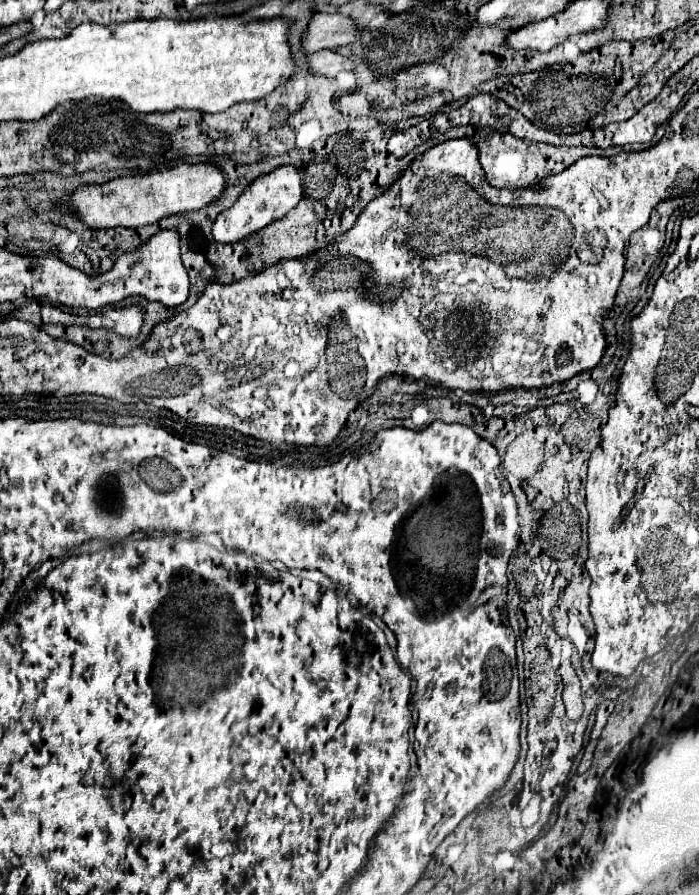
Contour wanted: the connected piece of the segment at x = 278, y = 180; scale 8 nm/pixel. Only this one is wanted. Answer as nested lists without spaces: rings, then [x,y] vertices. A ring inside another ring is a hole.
[[[291,165],[277,167],[271,173],[259,175],[249,187],[245,187],[245,191],[237,197],[237,201],[231,209],[217,215],[215,225],[213,225],[213,237],[219,243],[239,241],[239,239],[251,235],[251,231],[259,231],[265,225],[269,225],[277,219],[283,219],[303,199],[301,195],[303,195],[301,177],[299,177],[297,169]]]

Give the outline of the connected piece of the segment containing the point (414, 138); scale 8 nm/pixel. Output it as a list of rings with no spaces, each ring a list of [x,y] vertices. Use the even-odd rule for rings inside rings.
[[[419,123],[407,131],[401,131],[401,133],[395,133],[389,143],[387,143],[387,149],[391,155],[395,157],[403,157],[407,155],[409,151],[413,151],[419,143],[427,141],[429,139],[429,123]]]

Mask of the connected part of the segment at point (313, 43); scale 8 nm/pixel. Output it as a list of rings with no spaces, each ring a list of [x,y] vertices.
[[[317,13],[309,19],[305,35],[301,37],[303,53],[315,53],[321,49],[335,49],[339,45],[349,45],[359,37],[359,29],[353,27],[349,17]]]

